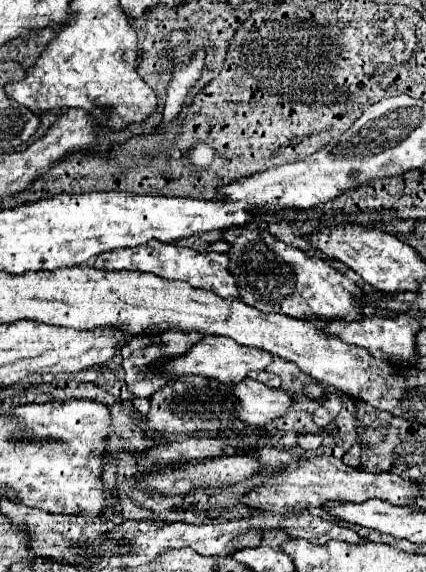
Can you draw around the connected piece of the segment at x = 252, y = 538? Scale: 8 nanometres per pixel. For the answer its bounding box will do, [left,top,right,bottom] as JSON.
[236,531,262,549]

